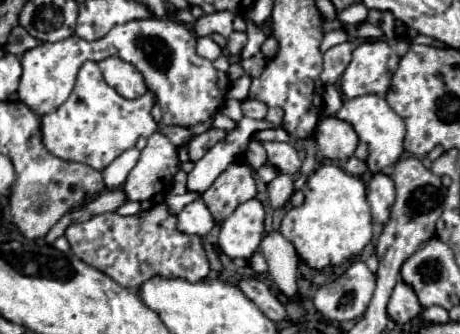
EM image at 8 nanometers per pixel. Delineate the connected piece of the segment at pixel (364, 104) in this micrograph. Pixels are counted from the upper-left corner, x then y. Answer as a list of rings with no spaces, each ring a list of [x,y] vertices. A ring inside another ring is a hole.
[[[365,94],[365,96],[357,96],[351,100],[345,100],[341,110],[335,114],[339,120],[349,122],[357,136],[359,142],[369,146],[369,158],[367,158],[367,166],[371,172],[381,172],[385,166],[391,166],[399,160],[399,156],[403,154],[403,136],[405,136],[405,124],[403,120],[391,110],[391,106],[385,102],[385,98],[375,96],[375,94]]]

